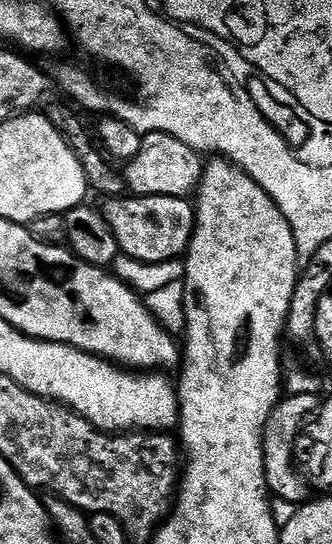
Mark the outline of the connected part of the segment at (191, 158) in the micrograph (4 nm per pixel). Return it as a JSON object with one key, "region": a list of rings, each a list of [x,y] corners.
{"region":[[[146,132],[143,133],[138,154],[134,154],[134,158],[123,165],[122,175],[127,191],[133,196],[188,198],[200,187],[204,165],[201,153],[186,146],[186,142],[165,132]]]}

